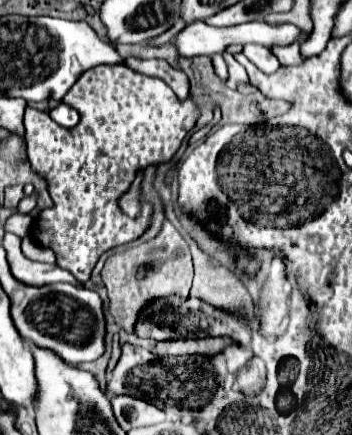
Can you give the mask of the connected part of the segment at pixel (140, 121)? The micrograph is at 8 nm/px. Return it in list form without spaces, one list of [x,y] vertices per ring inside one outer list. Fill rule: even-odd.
[[[125,64],[97,66],[93,70],[87,70],[69,90],[63,102],[75,106],[75,110],[81,114],[79,126],[71,130],[53,122],[49,118],[49,112],[35,110],[31,106],[25,110],[25,136],[29,142],[31,168],[35,174],[47,180],[49,194],[53,198],[53,206],[44,209],[35,220],[35,240],[41,246],[49,246],[57,254],[57,265],[71,272],[79,284],[85,284],[105,250],[127,244],[143,234],[143,226],[137,226],[137,220],[127,218],[119,210],[117,200],[129,188],[137,170],[143,170],[149,164],[169,162],[173,158],[181,146],[181,140],[193,128],[199,112],[191,102],[181,104],[171,86],[161,78],[137,74]]]

